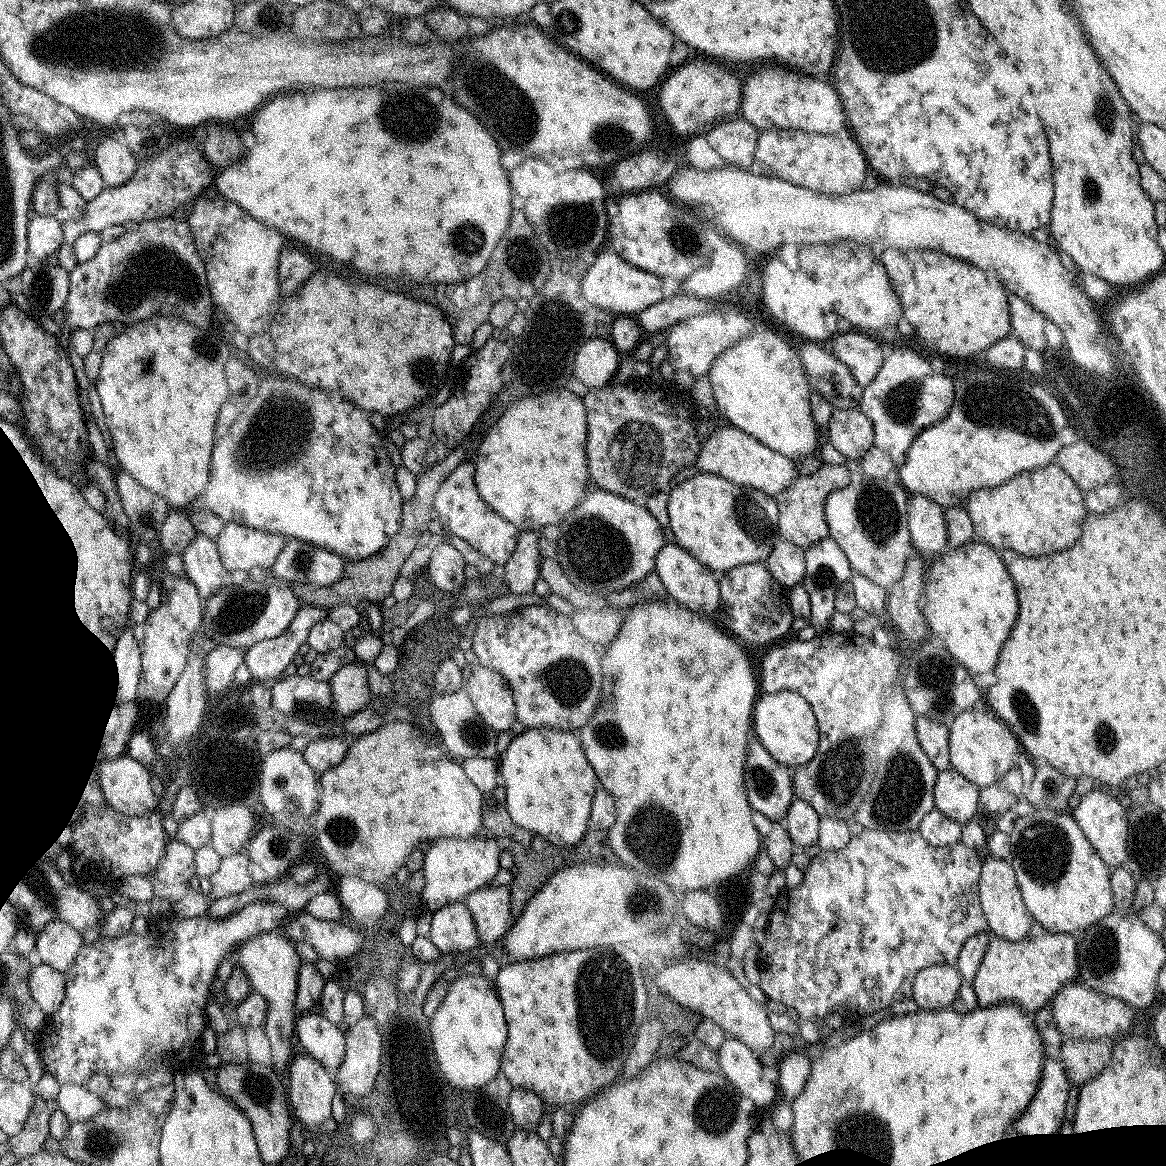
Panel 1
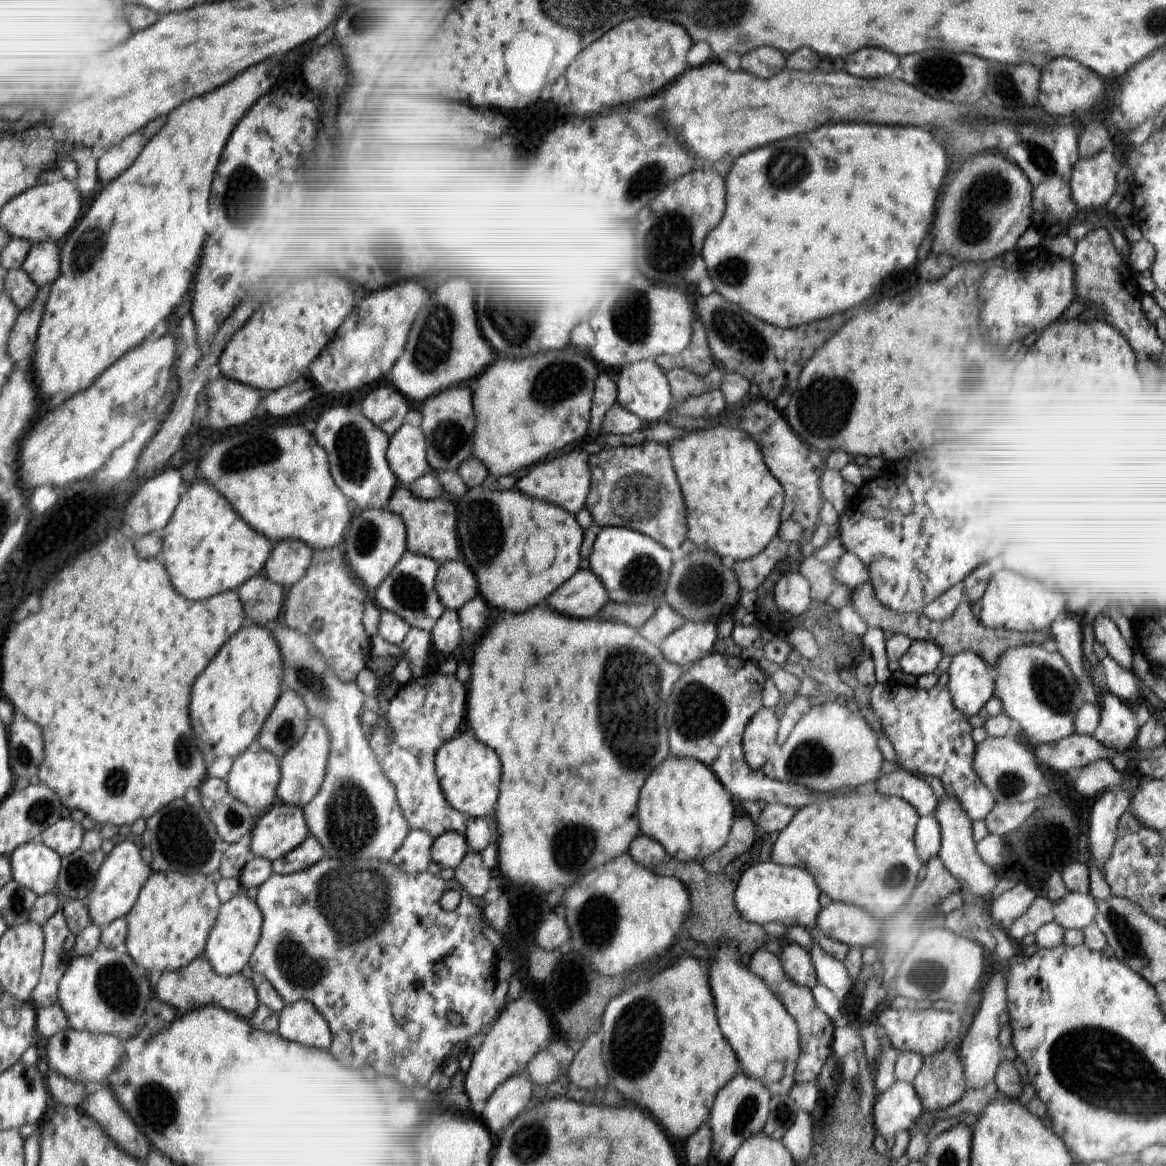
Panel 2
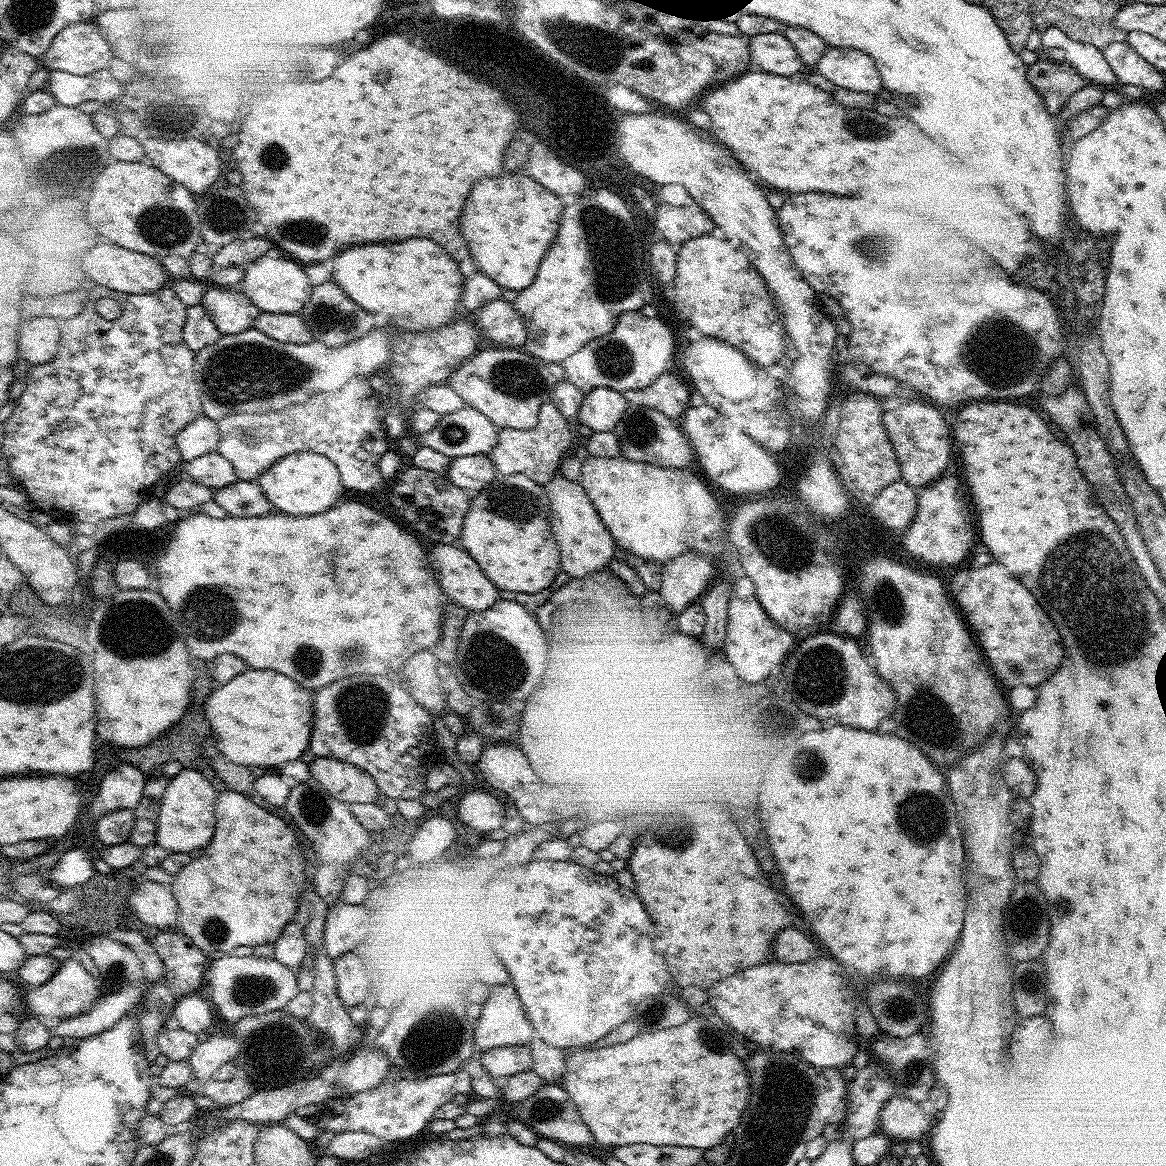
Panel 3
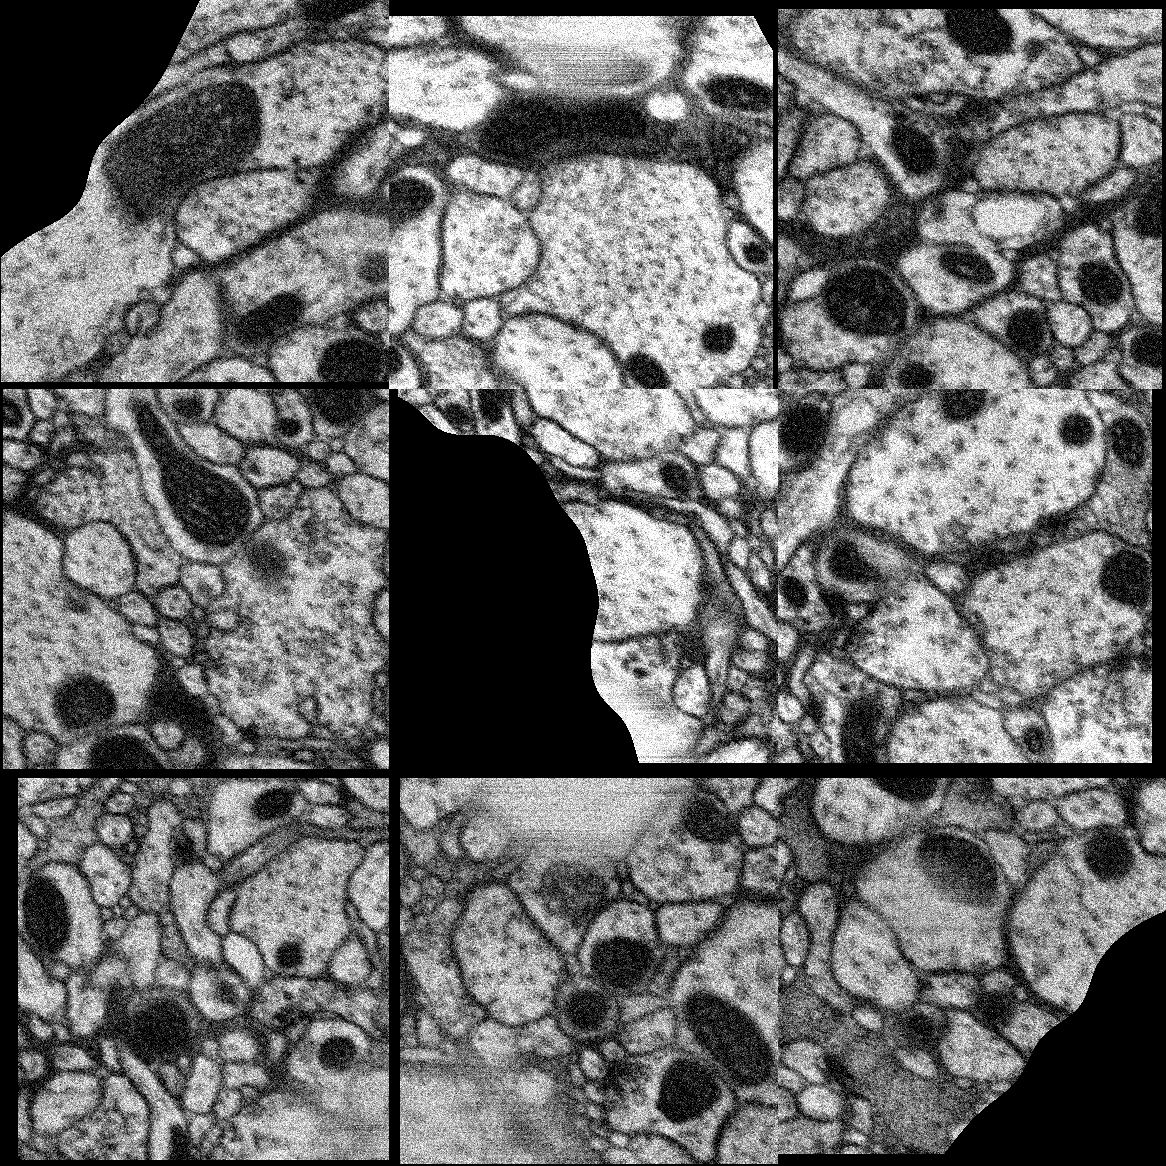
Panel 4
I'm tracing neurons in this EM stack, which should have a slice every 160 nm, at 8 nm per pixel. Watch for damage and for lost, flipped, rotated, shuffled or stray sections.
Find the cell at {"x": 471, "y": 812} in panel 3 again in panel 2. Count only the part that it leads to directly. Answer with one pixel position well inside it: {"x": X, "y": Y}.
{"x": 792, "y": 591}

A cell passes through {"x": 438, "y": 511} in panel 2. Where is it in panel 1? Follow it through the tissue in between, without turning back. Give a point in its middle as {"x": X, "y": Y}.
{"x": 803, "y": 522}

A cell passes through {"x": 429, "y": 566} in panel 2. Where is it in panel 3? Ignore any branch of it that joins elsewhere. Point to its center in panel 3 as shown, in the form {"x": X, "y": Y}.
{"x": 465, "y": 431}

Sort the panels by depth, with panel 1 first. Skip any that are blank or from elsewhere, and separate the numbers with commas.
1, 3, 4, 2

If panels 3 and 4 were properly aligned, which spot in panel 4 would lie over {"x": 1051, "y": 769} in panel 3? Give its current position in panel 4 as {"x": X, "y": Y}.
{"x": 119, "y": 300}

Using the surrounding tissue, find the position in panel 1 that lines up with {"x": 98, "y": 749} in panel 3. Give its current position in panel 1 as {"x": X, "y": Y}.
{"x": 528, "y": 939}

